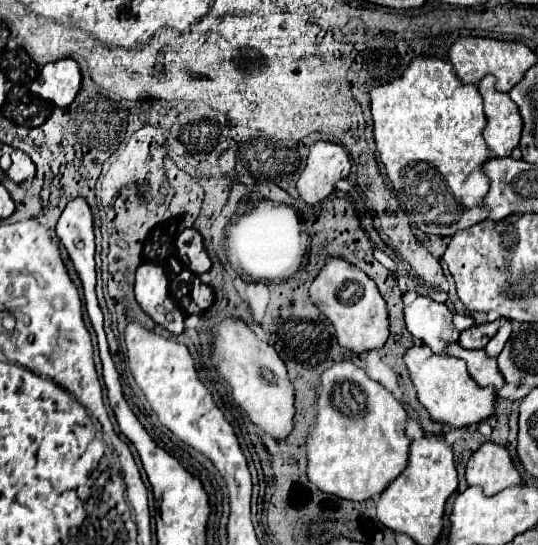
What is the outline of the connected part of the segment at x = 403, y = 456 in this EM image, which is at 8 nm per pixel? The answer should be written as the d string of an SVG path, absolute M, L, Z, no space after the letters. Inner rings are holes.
M337 361L321 373L321 389L317 399L315 429L307 435L307 477L325 493L337 493L343 499L365 501L381 493L393 477L407 467L409 439L405 435L407 411L381 383L367 377L367 373L353 361Z

